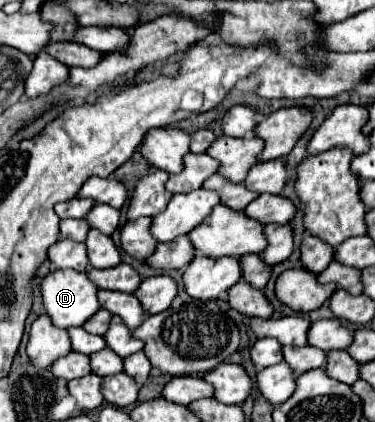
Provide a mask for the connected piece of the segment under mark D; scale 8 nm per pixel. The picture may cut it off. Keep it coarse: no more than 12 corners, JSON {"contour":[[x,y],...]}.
{"contour":[[86,272],[42,278],[42,304],[56,328],[82,326],[98,308]]}

